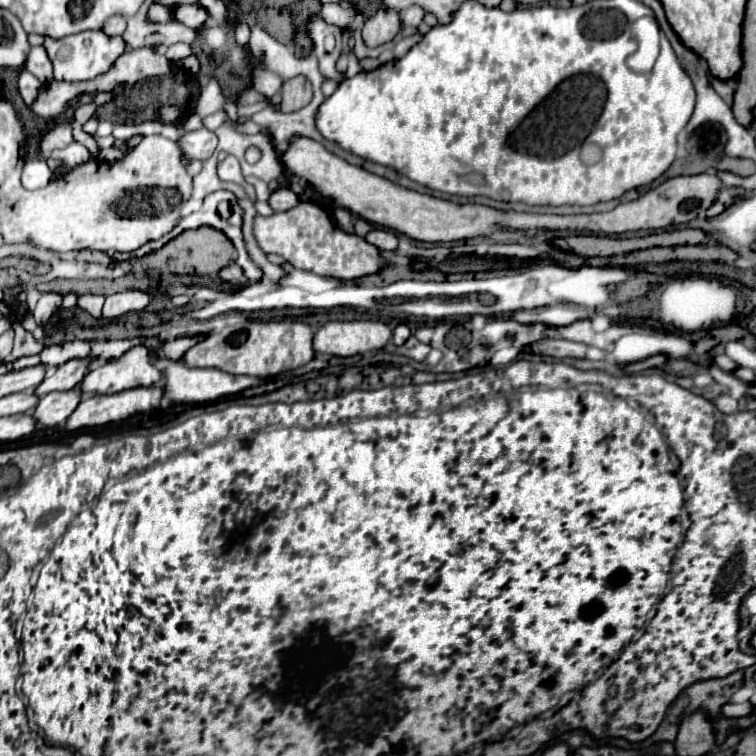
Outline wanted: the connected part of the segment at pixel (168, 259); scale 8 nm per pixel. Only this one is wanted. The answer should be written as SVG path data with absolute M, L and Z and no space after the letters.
M204 226L204 228L196 228L192 232L184 232L184 236L178 236L176 240L168 242L158 252L152 252L152 254L140 258L140 262L150 270L158 270L158 272L166 272L166 274L196 274L196 276L212 274L212 276L218 276L218 272L222 268L226 268L230 262L234 262L234 246L228 240L228 236L224 236L224 232Z

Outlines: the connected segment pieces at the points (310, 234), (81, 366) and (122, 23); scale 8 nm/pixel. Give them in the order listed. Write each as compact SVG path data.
M300 202L296 208L288 212L276 212L268 218L258 216L254 224L254 236L266 254L280 254L294 268L338 280L358 280L392 266L392 262L388 262L374 244L332 224L330 216L312 202Z
M84 358L84 360L68 360L66 364L58 366L56 372L52 376L46 376L38 388L36 388L36 396L46 396L48 392L56 392L56 390L72 390L80 384L80 380L86 374L86 366L92 362L92 358Z
M112 16L112 18L108 20L108 24L104 24L102 32L104 32L106 36L122 36L122 34L124 34L124 28L126 28L126 18L122 18L122 16Z

